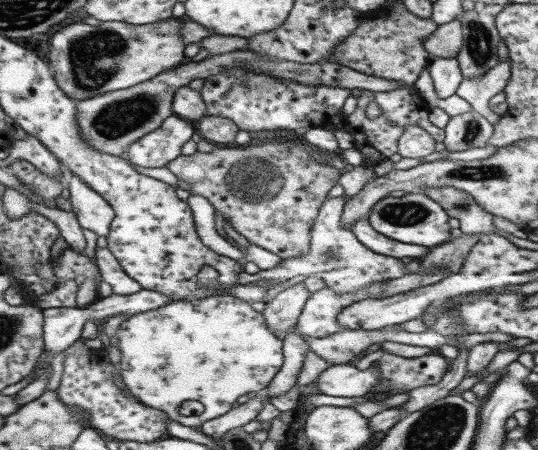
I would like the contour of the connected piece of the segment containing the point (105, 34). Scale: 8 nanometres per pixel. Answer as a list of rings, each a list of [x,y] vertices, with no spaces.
[[[172,16],[168,20],[160,20],[156,24],[140,26],[128,24],[128,22],[106,21],[100,22],[98,26],[72,23],[66,28],[57,28],[49,39],[50,54],[48,54],[49,66],[54,74],[54,80],[64,94],[77,101],[146,82],[158,74],[186,62],[184,47],[187,45],[180,38],[182,21],[184,18]]]

